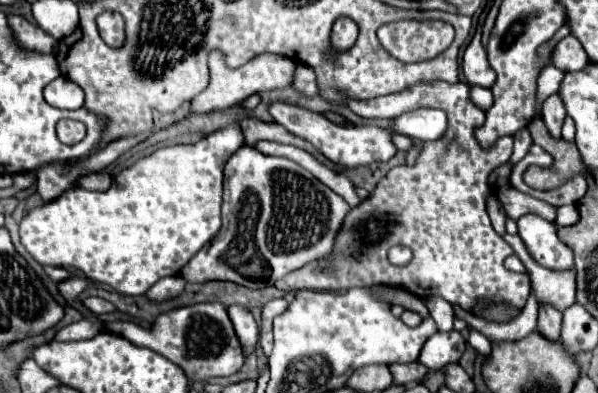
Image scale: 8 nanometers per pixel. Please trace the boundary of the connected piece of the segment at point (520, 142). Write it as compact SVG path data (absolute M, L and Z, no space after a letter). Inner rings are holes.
M527 128L519 130L519 132L515 134L515 150L513 150L513 154L511 154L509 162L515 166L519 160L523 160L523 158L525 158L525 154L529 152L531 144L533 144L533 140L531 140L529 130L527 130Z

